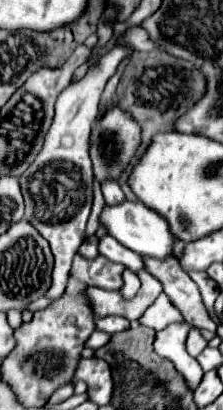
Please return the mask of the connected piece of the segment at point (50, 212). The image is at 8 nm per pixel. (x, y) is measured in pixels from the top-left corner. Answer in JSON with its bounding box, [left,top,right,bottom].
[19,46,127,298]

